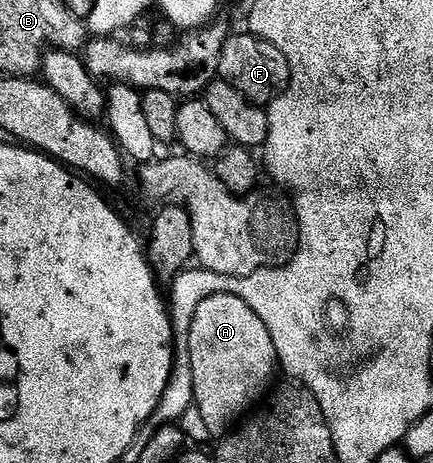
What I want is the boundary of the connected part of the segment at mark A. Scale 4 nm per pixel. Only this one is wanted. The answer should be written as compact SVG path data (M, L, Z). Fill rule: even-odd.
M213 295L208 301L200 301L200 309L196 309L196 317L192 317L190 335L184 346L190 351L196 412L208 434L225 436L271 390L274 370L277 372L280 367L276 345L272 345L272 333L268 333L264 321L260 321L249 303L238 295Z

